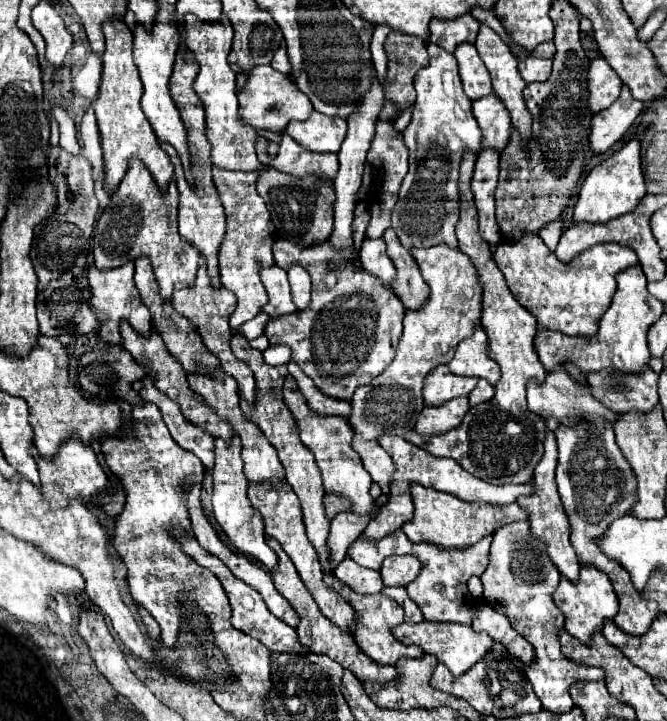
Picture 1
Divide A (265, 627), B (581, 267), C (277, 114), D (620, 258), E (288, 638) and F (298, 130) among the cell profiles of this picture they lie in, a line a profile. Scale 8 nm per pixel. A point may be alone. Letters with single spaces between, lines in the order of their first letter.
A E
B D
C
F

